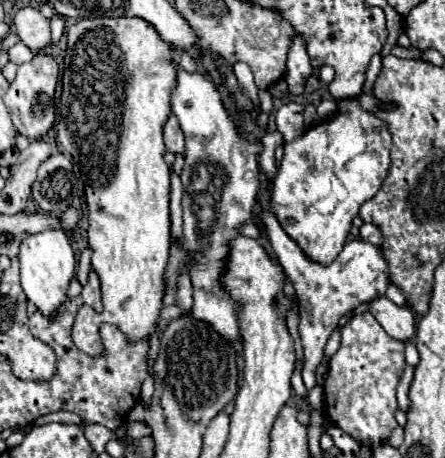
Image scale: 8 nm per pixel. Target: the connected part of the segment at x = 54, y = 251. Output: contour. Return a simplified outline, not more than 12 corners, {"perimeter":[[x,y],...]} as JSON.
{"perimeter":[[61,230],[31,234],[19,252],[21,288],[55,318],[75,276]]}

